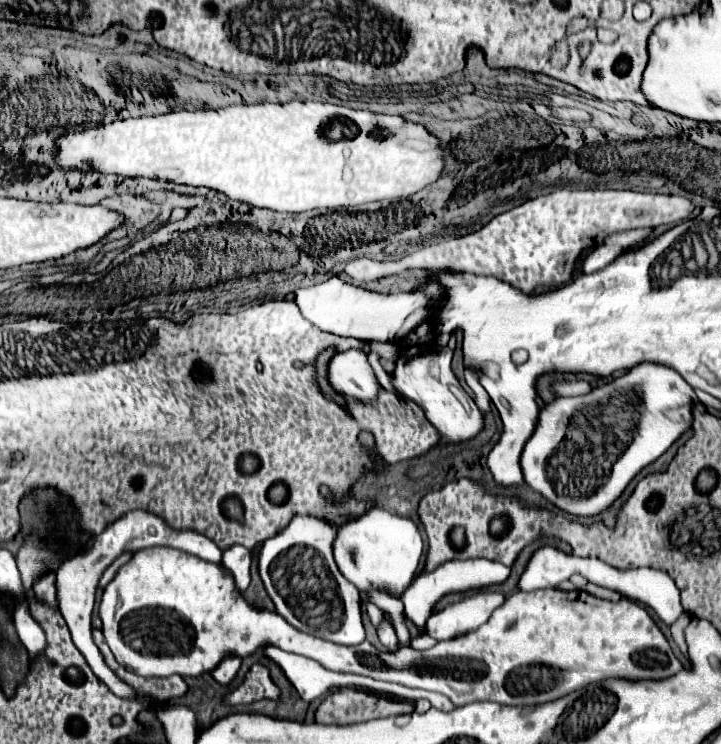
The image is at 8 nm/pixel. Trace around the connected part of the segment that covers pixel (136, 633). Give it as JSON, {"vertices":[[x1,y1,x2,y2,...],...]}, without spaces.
{"vertices":[[154,546,134,552,134,556,118,570,114,580,104,588,100,618,104,638,114,658,120,666,132,670,138,676,200,676,204,672,212,672,224,656,246,658,252,656,258,648,276,646,284,652,312,658,334,672,352,672,374,680,388,680,410,688,440,692,448,696,454,706,466,706,470,702,538,706,568,696,570,692,576,692,588,684,602,682,606,678,664,680,682,670,682,664,674,658,668,640,650,618,646,608,626,598,620,598,618,602,608,602,582,590,516,592,490,616,486,624,482,624,482,628,470,634,462,634,454,640,438,642,434,648,424,652,418,652,414,648,400,648,396,654,392,654,378,652,368,640,358,646,340,646,318,636,300,632,290,626,280,614,250,606,242,592,238,592,232,574,228,574,222,566,166,546]]}

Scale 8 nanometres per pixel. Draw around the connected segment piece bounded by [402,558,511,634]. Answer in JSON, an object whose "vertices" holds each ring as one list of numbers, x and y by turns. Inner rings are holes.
{"vertices":[[484,558,446,562,446,564,442,564,440,568,436,568,434,572,420,574,420,576,418,576,416,580,412,580,412,584,404,590,402,602,406,604,406,618,416,624,416,628,420,630,420,634,424,634,426,620,430,618,434,606,436,606,446,594,450,594,450,592,452,592,452,594,454,594,454,592,468,592,468,590,476,590,503,583,509,577,510,572,509,567]]}

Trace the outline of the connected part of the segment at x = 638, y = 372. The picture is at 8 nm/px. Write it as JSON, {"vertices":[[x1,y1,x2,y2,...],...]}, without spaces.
{"vertices":[[638,364,622,378,594,388,586,396,556,398,544,406,538,426,522,452,522,472,528,486,548,498,554,506,576,514,596,516,604,512,630,484,630,480,658,456,662,456,684,430,692,426,692,404,696,394,692,386,676,372,662,364]]}

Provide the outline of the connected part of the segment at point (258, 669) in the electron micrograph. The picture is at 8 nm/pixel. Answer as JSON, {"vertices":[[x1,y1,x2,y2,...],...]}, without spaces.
{"vertices":[[254,664,248,670,244,682,226,696,226,702,228,704,250,704,250,702,256,702,262,698,278,700,278,696,280,696,280,690,270,680,268,668,264,668,262,664]]}

